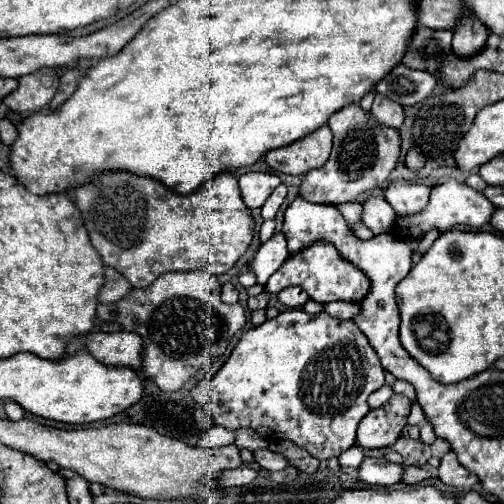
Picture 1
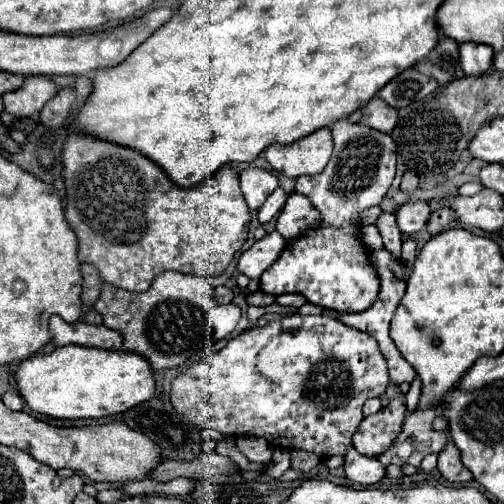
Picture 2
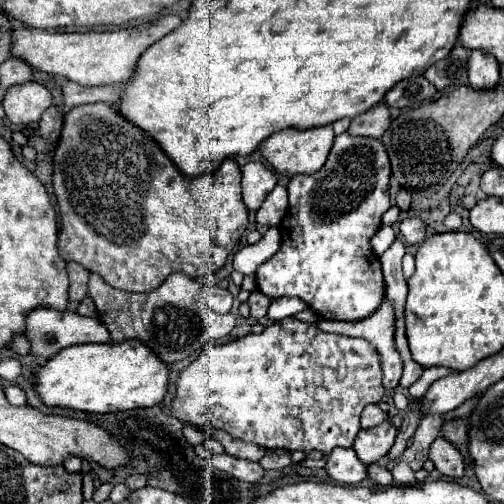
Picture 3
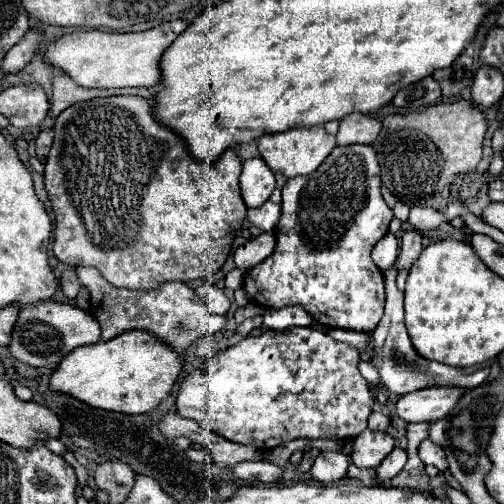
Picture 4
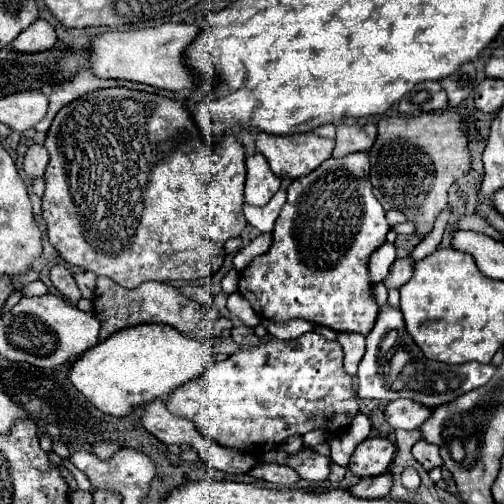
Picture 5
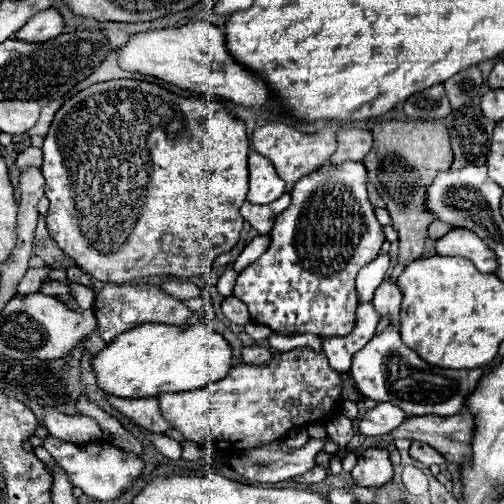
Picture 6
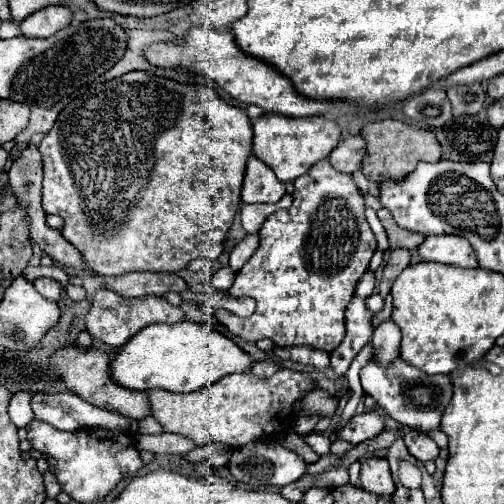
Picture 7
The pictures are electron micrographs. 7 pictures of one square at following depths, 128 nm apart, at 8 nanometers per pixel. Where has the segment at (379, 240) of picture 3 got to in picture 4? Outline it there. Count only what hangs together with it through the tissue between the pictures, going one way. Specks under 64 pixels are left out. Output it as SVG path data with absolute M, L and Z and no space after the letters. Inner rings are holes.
M386 234L384 240L380 240L374 250L372 250L372 260L378 264L378 268L382 272L386 272L388 268L392 268L394 260L396 260L396 252L398 252L398 242L394 234Z

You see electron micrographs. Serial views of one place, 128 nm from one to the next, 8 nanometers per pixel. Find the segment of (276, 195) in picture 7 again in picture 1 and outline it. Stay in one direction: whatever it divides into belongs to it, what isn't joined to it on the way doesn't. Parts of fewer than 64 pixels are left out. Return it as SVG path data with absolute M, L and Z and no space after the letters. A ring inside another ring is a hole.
M246 172L240 176L240 192L248 208L260 208L274 188L280 184L280 178L270 172Z

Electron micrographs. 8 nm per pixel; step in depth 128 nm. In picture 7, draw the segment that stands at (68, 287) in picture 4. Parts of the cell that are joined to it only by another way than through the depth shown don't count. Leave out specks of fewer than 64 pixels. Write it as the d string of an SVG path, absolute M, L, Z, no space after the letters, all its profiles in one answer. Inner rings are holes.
M36 278L34 280L34 288L50 302L58 302L60 300L62 286L56 280L52 280L52 278Z

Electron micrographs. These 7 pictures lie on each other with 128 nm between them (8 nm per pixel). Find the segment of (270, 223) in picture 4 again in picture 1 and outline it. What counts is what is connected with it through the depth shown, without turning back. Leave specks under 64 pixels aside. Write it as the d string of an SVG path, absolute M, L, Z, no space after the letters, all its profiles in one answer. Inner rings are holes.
M280 184L280 186L270 194L270 198L264 202L264 206L260 208L260 210L262 210L262 218L264 218L264 220L274 218L276 212L278 212L278 208L282 206L284 198L286 198L286 186Z

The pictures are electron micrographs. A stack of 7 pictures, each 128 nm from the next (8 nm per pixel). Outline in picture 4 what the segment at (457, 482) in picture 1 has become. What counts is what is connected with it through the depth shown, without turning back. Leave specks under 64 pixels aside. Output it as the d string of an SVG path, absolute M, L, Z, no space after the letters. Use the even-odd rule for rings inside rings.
M428 438L420 444L418 456L420 456L420 460L422 460L426 466L432 464L432 466L436 466L440 472L444 472L444 470L448 468L448 460L446 460L446 456L444 456L444 450L442 450L440 446L432 444L432 440L428 440Z

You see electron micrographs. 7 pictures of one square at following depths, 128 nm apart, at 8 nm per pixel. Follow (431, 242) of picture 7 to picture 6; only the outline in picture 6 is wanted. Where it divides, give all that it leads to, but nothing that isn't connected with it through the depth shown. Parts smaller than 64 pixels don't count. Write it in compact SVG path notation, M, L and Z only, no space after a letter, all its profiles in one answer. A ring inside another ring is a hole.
M450 230L446 236L436 240L436 254L438 256L462 256L472 260L472 264L480 272L494 272L496 260L488 248L484 248L482 240L474 232L468 230Z

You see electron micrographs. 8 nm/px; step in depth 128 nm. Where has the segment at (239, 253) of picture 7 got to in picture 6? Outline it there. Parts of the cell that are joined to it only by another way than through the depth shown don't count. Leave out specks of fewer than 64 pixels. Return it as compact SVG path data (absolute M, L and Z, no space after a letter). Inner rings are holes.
M256 236L254 240L250 240L246 244L246 248L242 250L242 254L236 258L234 270L236 272L242 272L244 268L248 268L256 258L262 256L262 252L268 248L268 244L270 244L270 238L268 236Z

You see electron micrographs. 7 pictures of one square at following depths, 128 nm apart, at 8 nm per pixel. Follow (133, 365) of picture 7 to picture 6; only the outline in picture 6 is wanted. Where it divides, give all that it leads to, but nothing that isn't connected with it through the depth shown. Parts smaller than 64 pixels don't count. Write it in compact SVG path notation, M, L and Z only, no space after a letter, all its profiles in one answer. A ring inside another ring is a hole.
M142 324L120 334L110 346L98 352L92 366L98 386L104 392L124 398L146 398L164 392L198 390L224 378L232 368L232 348L206 324Z

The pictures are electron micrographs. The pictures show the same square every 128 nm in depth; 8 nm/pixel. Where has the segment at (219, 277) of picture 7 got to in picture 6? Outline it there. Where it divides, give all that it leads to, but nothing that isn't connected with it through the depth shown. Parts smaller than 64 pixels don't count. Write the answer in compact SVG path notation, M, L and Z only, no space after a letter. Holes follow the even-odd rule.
M226 268L224 270L224 274L220 276L220 280L218 280L218 292L222 294L222 296L230 296L232 294L232 290L234 290L234 284L236 284L236 270L234 268Z

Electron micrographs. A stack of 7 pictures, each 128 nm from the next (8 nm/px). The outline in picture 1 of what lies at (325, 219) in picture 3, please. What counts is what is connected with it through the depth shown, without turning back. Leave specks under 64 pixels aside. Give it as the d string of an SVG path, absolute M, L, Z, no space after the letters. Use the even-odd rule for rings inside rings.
M350 104L332 114L328 126L334 134L334 148L328 162L322 168L310 170L300 186L300 196L320 204L342 204L366 198L374 188L388 182L396 160L400 156L400 134L388 126L372 120L368 112L362 112L360 104ZM322 240L314 242L312 246L296 252L296 254L290 254L286 258L286 262L270 276L264 290L270 294L278 294L288 286L300 286L302 290L308 292L310 300L320 302L320 304L328 304L328 302L336 302L336 300L358 302L358 300L364 300L366 294L370 292L368 276L364 272L360 272L360 268L356 268L348 260L344 260L332 244L322 242Z

